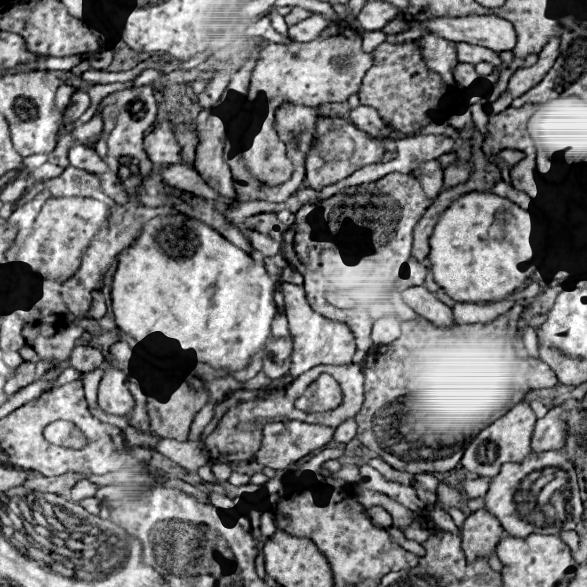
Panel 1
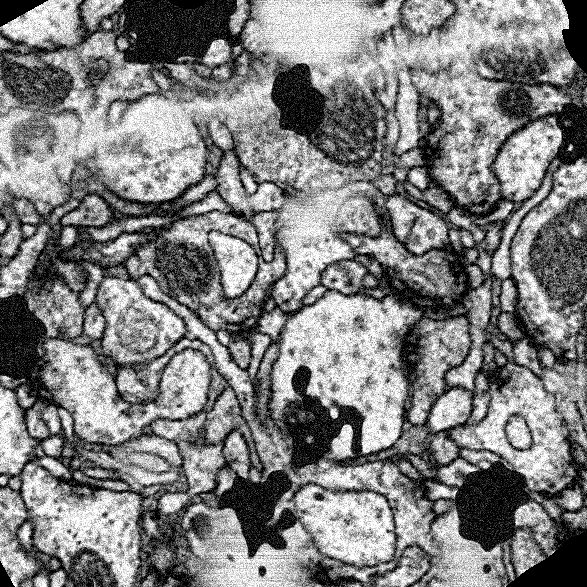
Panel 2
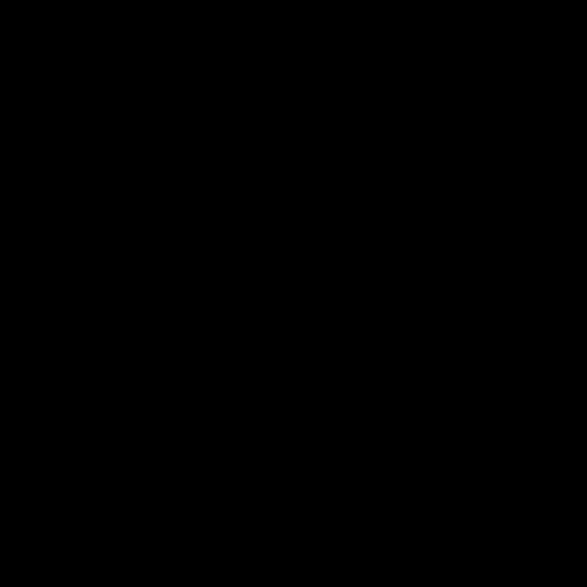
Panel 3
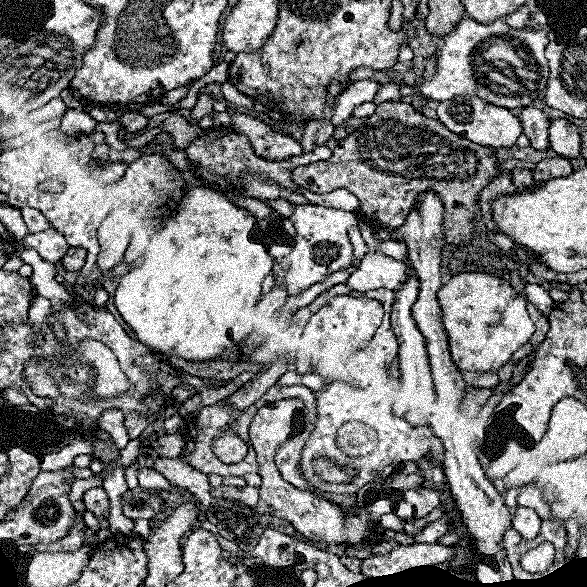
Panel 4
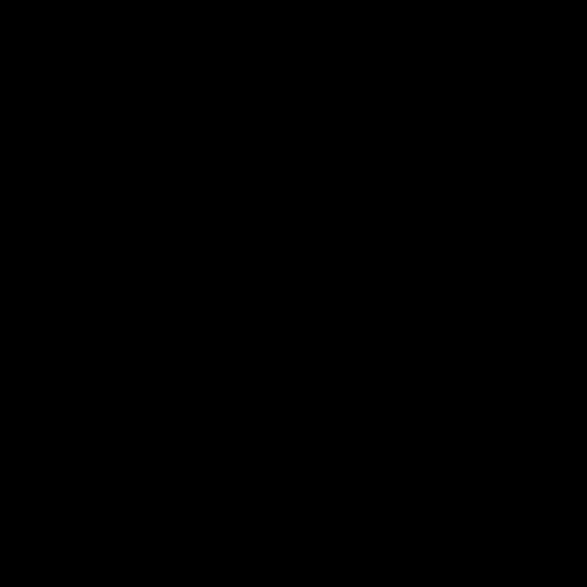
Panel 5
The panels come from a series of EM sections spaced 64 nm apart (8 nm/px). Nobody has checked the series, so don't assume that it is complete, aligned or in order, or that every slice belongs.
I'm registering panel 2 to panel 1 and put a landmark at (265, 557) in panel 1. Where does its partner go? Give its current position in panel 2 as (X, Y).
(528, 192)

